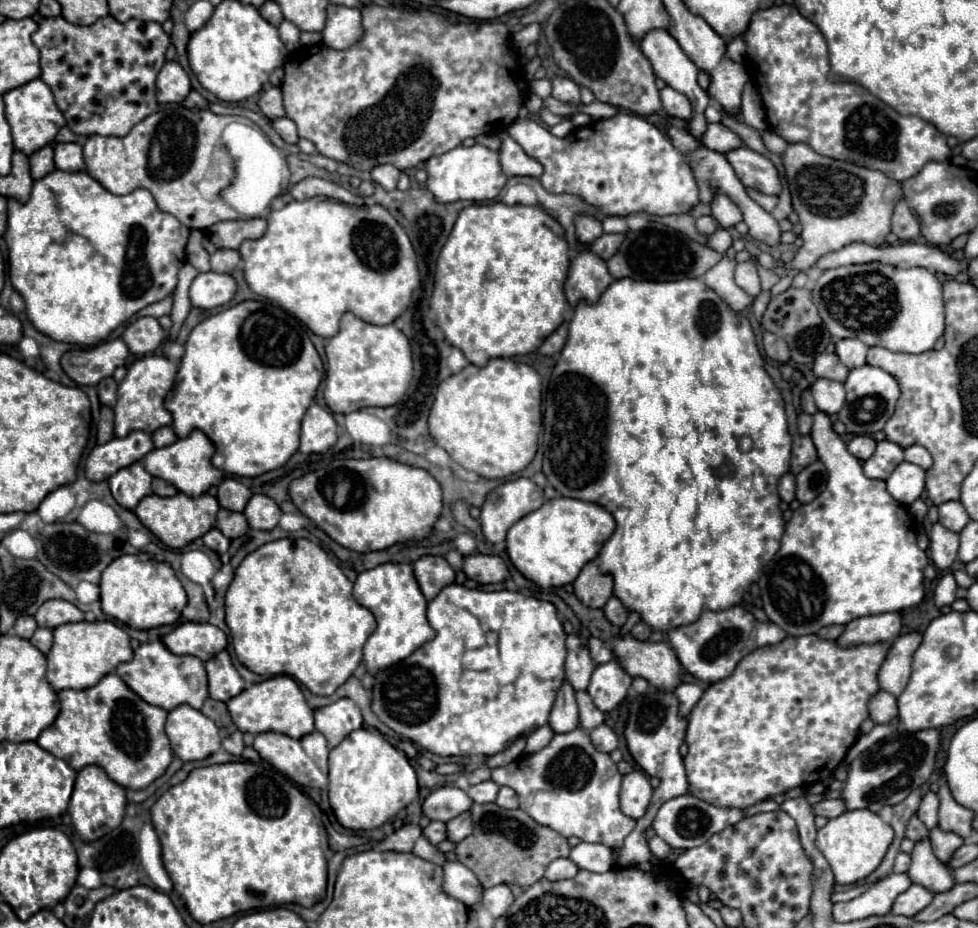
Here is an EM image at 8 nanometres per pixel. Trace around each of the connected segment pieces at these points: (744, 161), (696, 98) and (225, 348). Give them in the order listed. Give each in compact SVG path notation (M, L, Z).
M747 147L731 149L725 153L725 157L745 187L753 187L767 195L777 195L781 191L779 173L767 157Z
M651 29L649 33L645 33L641 39L639 39L639 49L643 51L643 55L649 59L655 75L659 79L663 79L669 87L681 91L683 95L689 97L691 105L693 105L693 119L689 119L689 131L693 131L693 135L697 135L697 139L701 139L701 135L705 133L705 127L707 127L707 121L705 121L705 107L709 105L709 95L707 91L703 91L699 85L697 85L697 73L699 69L693 65L693 61L681 51L679 43L665 31L665 29Z
M243 301L203 319L189 333L175 387L165 397L165 409L173 415L171 427L177 437L187 437L193 429L199 429L213 441L215 455L211 463L217 469L239 477L257 477L285 465L299 449L301 419L321 379L323 363L307 335L307 327L275 303Z

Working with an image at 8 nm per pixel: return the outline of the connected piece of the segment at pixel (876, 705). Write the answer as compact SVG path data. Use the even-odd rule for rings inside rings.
M879 691L869 701L869 717L877 725L889 725L897 717L897 701L891 693Z

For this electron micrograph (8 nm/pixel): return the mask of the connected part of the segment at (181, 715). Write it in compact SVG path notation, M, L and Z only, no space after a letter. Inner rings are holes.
M179 705L167 715L165 733L181 761L203 761L221 747L217 725L201 711Z

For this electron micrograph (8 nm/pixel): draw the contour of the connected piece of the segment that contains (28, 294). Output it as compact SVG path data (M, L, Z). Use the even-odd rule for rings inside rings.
M55 169L47 177L33 183L31 199L25 205L17 203L15 199L9 199L7 207L9 207L9 225L7 225L7 231L5 231L5 243L9 247L9 277L11 277L11 283L17 289L17 293L23 297L25 307L27 307L25 311L27 311L27 317L33 323L33 327L37 331L41 331L43 335L55 339L55 341L93 347L93 345L105 341L107 335L117 325L129 321L137 311L141 311L143 307L147 307L151 303L157 303L157 301L165 299L177 285L177 273L185 263L185 245L187 245L187 239L189 239L189 229L179 219L175 219L173 215L159 211L153 195L147 189L135 189L133 193L127 193L127 195L113 195L107 189L103 189L101 183L97 183L85 171L69 173L69 171Z

